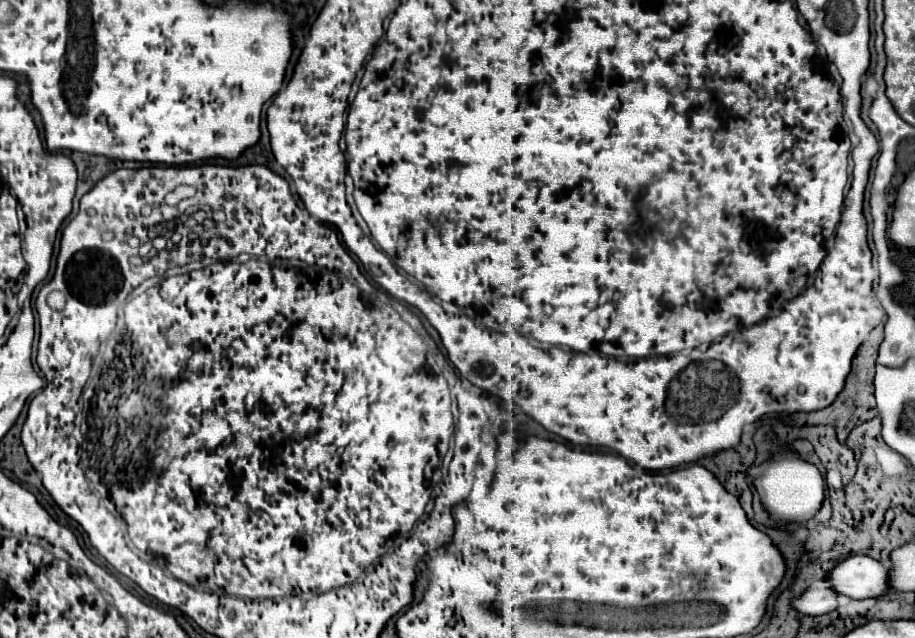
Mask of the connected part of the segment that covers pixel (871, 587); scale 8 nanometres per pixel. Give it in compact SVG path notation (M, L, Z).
M851 555L827 573L831 589L851 599L883 595L887 591L887 577L889 569L867 555Z

